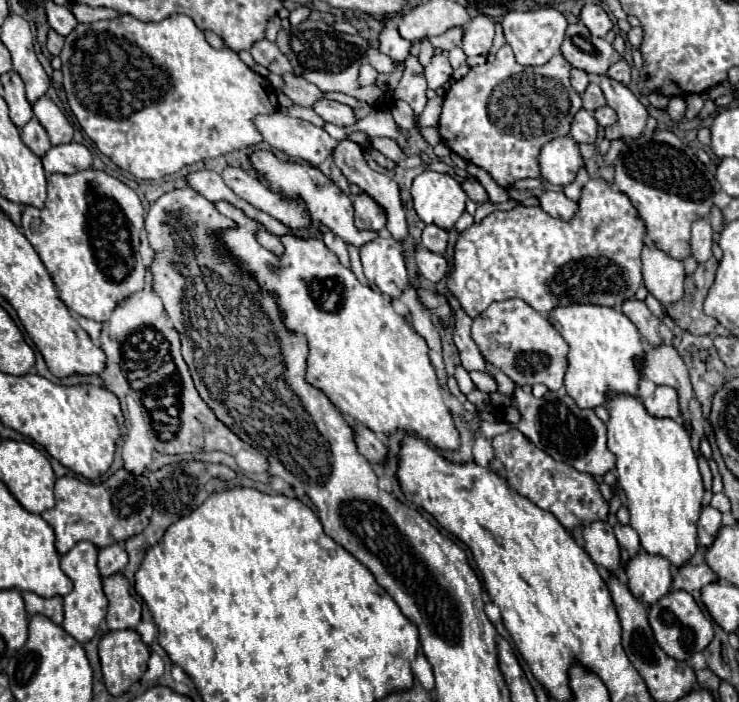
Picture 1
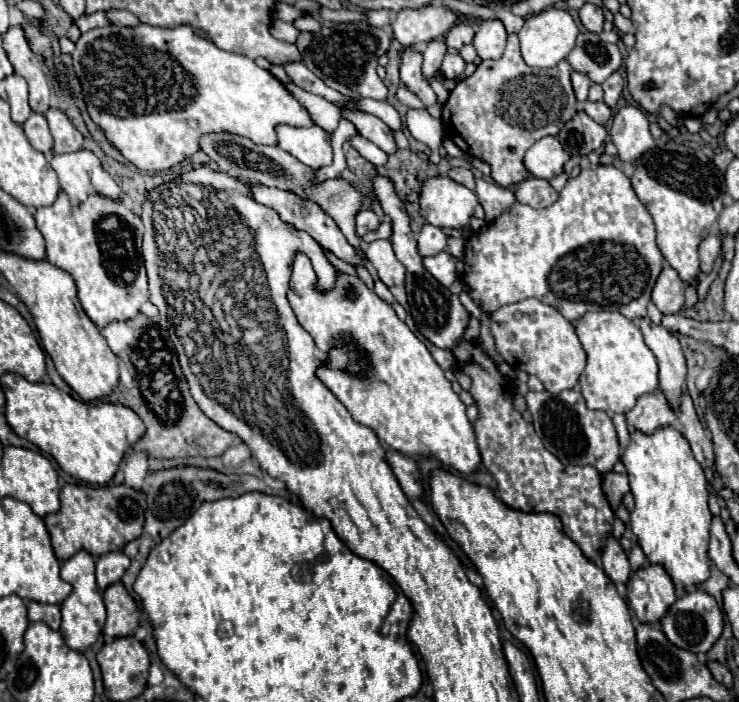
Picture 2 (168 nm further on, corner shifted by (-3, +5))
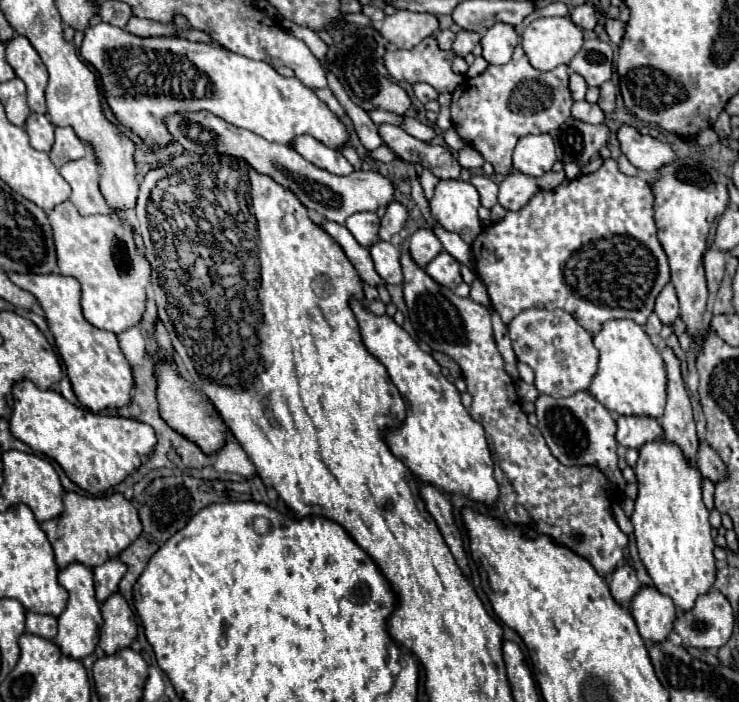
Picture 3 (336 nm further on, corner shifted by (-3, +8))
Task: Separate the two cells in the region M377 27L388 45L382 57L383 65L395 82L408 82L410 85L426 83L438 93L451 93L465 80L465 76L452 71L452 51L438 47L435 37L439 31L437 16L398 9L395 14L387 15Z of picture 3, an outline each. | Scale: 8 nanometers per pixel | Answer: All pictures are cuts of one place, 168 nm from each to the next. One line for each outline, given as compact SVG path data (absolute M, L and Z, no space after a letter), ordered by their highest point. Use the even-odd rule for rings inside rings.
M403 9L387 15L377 27L388 46L402 50L414 48L424 38L437 35L439 31L437 16Z
M435 35L424 38L420 44L410 48L410 50L388 46L382 58L383 65L390 74L391 79L398 83L408 82L410 85L426 83L434 87L438 93L451 93L465 80L465 76L452 71L451 64L454 54L452 51L444 51L438 47Z

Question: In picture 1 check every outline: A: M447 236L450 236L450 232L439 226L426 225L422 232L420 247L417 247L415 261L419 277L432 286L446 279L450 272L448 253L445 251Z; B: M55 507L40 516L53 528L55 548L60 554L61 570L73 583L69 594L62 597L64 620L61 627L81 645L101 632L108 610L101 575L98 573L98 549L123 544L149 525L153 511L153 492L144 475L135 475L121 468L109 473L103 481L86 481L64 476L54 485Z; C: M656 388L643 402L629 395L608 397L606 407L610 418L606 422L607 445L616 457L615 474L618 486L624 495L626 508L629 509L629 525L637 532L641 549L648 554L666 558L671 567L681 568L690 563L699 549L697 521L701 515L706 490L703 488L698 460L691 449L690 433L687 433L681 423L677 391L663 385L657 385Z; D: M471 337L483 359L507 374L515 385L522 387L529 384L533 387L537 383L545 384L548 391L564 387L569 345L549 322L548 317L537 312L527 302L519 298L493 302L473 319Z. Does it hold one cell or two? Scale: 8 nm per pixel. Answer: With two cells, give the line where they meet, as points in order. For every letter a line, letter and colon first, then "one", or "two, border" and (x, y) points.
A: two, border (420, 247), (425, 247), (430, 251), (446, 256)
B: two, border (98, 548), (90, 541), (82, 540), (60, 555)
C: two, border (642, 402), (641, 405), (654, 417), (670, 417), (680, 421)
D: one

